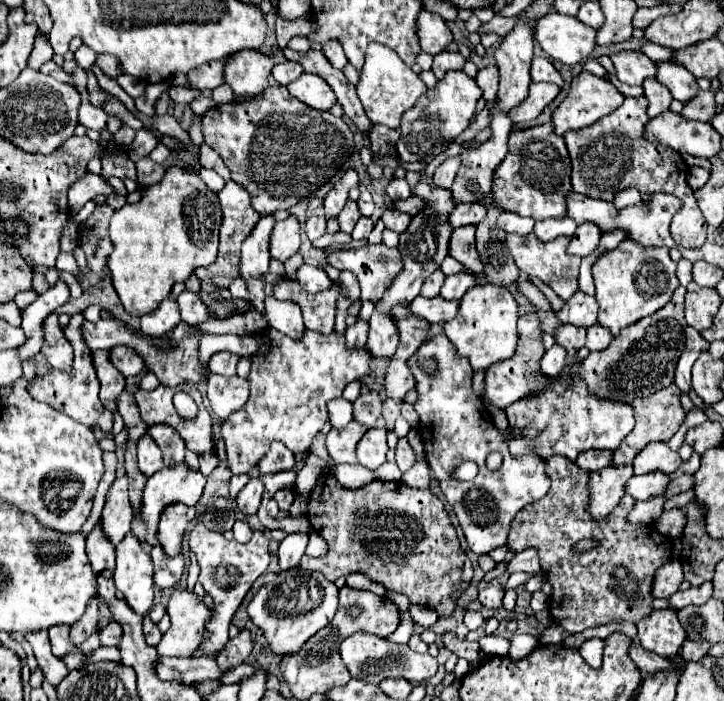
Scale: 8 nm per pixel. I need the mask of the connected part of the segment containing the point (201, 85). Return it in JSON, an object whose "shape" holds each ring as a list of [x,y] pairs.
{"shape":[[[226,58],[222,60],[216,60],[216,62],[208,62],[208,64],[202,64],[198,68],[194,68],[188,78],[190,78],[190,86],[196,88],[196,90],[212,90],[220,84],[224,84],[224,62]]]}

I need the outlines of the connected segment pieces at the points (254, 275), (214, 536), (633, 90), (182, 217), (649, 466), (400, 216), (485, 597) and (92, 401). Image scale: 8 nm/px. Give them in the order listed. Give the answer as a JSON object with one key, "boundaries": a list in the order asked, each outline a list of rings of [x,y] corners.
{"boundaries":[[[[272,216],[260,218],[256,228],[250,232],[250,236],[242,244],[242,258],[240,258],[240,278],[248,284],[248,294],[254,304],[254,308],[264,314],[264,274],[268,272],[270,252],[270,232],[274,228],[276,220]]],[[[196,524],[190,532],[190,548],[196,552],[200,564],[198,582],[202,582],[204,590],[214,600],[214,614],[206,622],[206,632],[202,634],[202,648],[198,648],[192,658],[214,658],[228,642],[228,628],[234,612],[242,604],[246,592],[252,588],[254,580],[264,574],[270,564],[268,538],[264,532],[254,532],[248,544],[240,544],[236,540],[226,540],[222,534],[208,530],[204,524]]],[[[608,76],[608,80],[618,88],[618,92],[620,94],[624,94],[624,96],[642,96],[644,92],[642,92],[642,86],[626,86],[626,84],[622,84],[620,80],[616,80],[616,78],[612,78],[612,76]]],[[[166,170],[166,176],[142,190],[138,204],[126,204],[110,220],[110,238],[114,252],[108,256],[112,284],[122,306],[132,316],[150,314],[160,306],[176,282],[186,282],[198,266],[208,266],[218,254],[218,230],[222,210],[216,192],[212,192],[196,170]]],[[[664,442],[648,444],[632,462],[634,474],[648,474],[656,470],[672,474],[674,470],[678,470],[680,464],[682,464],[682,458],[678,456],[678,452],[670,450],[668,444]]],[[[386,210],[386,212],[382,214],[382,220],[384,220],[386,228],[394,230],[396,234],[402,234],[402,232],[408,228],[412,216],[406,214],[406,212],[400,212],[400,210]]],[[[486,586],[478,592],[478,602],[486,608],[500,608],[504,598],[504,590],[498,586]]],[[[74,314],[68,322],[68,326],[64,328],[64,336],[66,340],[72,344],[74,348],[74,362],[72,362],[72,372],[62,372],[62,370],[56,370],[56,368],[50,368],[46,374],[42,376],[36,376],[32,382],[30,382],[30,394],[40,400],[40,402],[46,402],[50,404],[52,408],[64,412],[66,416],[74,418],[76,422],[82,422],[86,424],[88,428],[96,430],[100,428],[104,434],[110,434],[112,432],[112,422],[114,422],[114,416],[112,412],[106,412],[106,408],[102,408],[102,402],[98,398],[98,378],[96,378],[96,372],[94,372],[94,364],[92,364],[92,358],[90,358],[90,348],[86,348],[84,340],[82,340],[82,322],[84,322],[84,316],[82,314]]]]}

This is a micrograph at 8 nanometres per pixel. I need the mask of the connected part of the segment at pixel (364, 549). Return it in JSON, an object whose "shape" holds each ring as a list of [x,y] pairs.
{"shape":[[[326,472],[310,492],[306,516],[312,528],[328,542],[328,552],[322,558],[304,555],[300,566],[322,572],[330,582],[360,572],[380,582],[386,590],[406,594],[412,604],[434,608],[438,616],[450,616],[456,600],[472,580],[472,562],[460,548],[444,502],[434,498],[430,490],[422,492],[402,482],[382,480],[346,490]]]}

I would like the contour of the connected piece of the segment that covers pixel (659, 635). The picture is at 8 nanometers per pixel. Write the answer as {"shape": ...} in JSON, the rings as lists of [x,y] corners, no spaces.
{"shape":[[[656,610],[646,620],[640,620],[636,628],[640,646],[666,658],[678,656],[686,640],[686,632],[674,610]]]}

